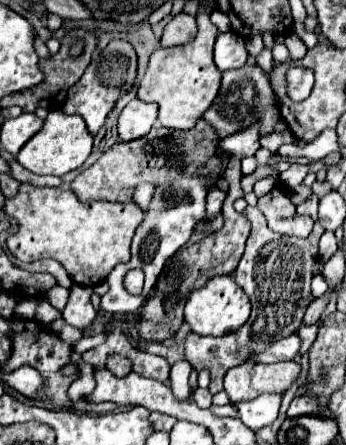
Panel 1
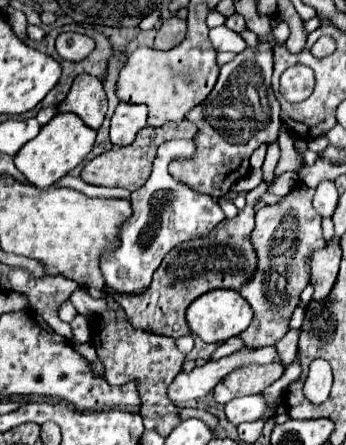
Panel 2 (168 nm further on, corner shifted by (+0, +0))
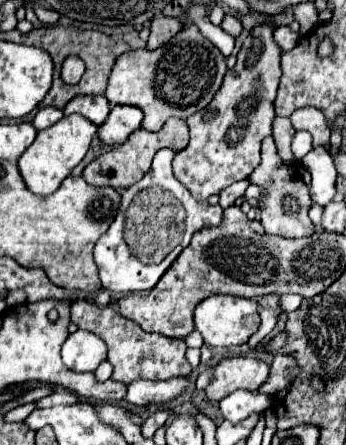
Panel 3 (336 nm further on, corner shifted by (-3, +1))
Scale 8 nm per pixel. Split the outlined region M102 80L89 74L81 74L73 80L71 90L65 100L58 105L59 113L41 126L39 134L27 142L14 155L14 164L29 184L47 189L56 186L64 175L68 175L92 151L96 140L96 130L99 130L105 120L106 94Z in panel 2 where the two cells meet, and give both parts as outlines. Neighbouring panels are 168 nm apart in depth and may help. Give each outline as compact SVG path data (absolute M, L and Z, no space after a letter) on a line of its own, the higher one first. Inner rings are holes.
M81 74L73 80L65 100L58 105L61 113L77 115L85 125L99 130L105 120L106 94L102 80L89 74Z
M57 113L47 125L41 126L39 134L27 142L17 154L14 155L14 164L29 184L47 189L56 186L64 175L68 175L92 151L96 140L96 130L85 125L83 120L73 113Z

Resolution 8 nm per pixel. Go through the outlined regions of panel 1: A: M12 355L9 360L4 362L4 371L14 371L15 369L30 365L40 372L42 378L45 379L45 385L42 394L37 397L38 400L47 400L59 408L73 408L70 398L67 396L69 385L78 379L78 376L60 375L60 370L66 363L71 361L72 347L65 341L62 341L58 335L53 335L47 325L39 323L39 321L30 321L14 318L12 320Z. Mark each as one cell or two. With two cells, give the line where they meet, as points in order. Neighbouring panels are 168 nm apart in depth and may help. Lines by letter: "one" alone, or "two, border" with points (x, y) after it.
A: one

